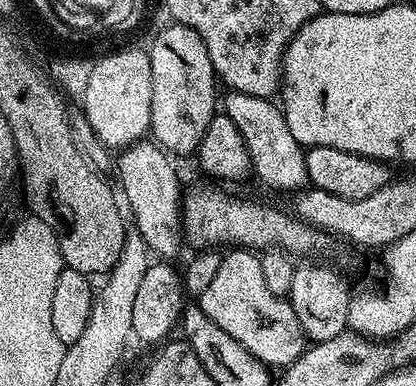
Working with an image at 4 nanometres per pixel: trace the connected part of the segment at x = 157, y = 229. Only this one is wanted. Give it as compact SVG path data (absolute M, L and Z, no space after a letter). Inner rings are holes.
M145 138L143 140L138 140L134 144L129 144L127 148L123 149L119 153L120 156L117 158L115 157L114 160L114 168L116 164L116 172L118 175L120 175L120 188L119 191L122 193L124 191L124 196L126 199L128 199L128 208L130 211L132 211L132 216L134 219L136 219L136 224L134 224L135 231L139 232L140 237L143 238L143 240L146 242L146 246L148 247L149 253L153 257L156 258L163 258L165 261L172 262L175 261L175 256L179 254L180 252L180 240L182 244L182 188L180 192L180 180L178 177L176 177L176 168L174 165L171 164L169 153L165 152L163 148L157 146L151 139Z

